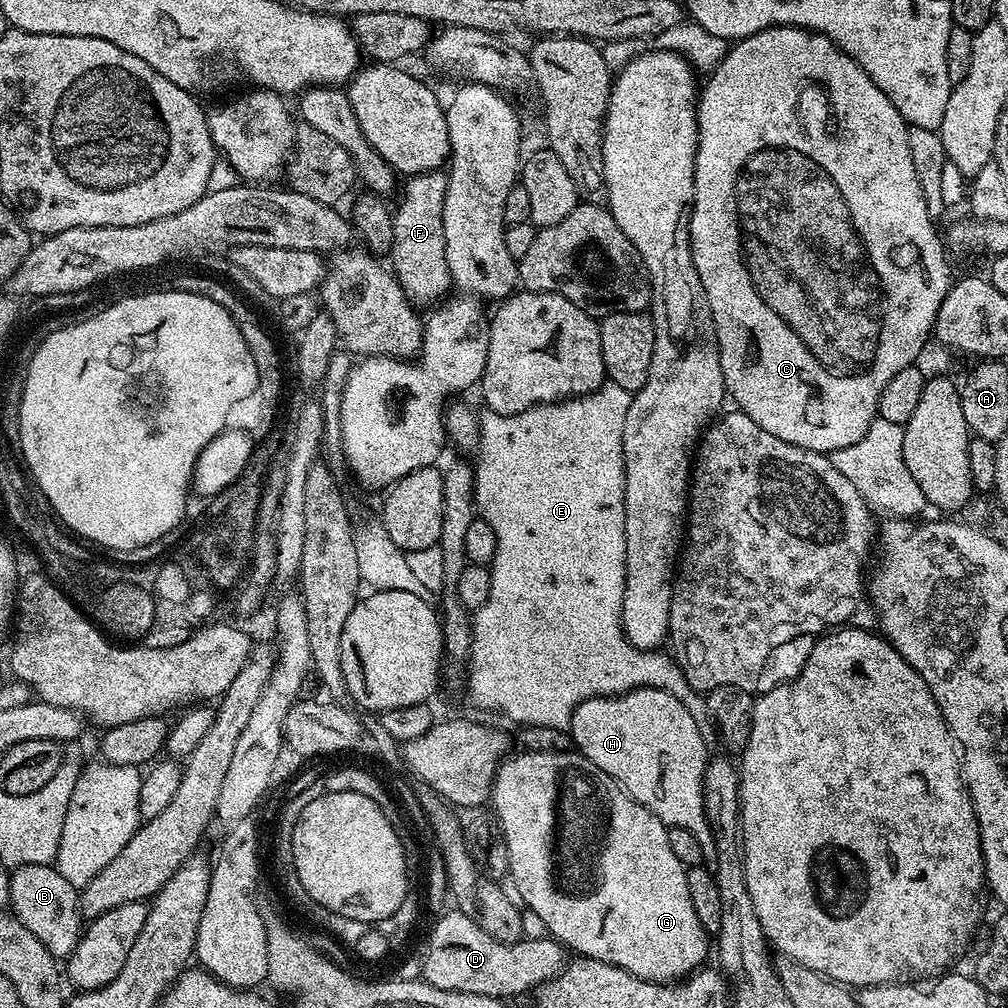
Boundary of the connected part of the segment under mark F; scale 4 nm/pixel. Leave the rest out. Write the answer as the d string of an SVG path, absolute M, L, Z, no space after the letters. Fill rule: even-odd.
M443 171L423 172L403 181L404 193L400 205L392 213L394 246L390 257L392 275L402 286L406 298L413 305L443 301L453 287L450 266L446 262L446 238L442 226L442 210L446 202L448 177ZM444 296L444 297L443 297ZM436 300L436 301L435 301Z

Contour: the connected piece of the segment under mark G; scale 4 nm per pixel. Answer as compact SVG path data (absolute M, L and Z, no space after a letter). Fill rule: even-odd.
M520 750L517 756L509 755L496 769L496 778L492 782L490 808L498 821L498 832L508 843L507 875L518 886L519 893L525 899L526 907L538 914L545 923L547 931L564 945L565 949L580 956L589 956L592 960L601 960L618 966L643 980L652 980L655 984L679 982L697 971L710 956L710 936L704 931L698 914L694 914L694 902L690 902L690 890L686 890L686 865L678 862L668 848L668 828L649 808L643 808L637 800L631 800L628 793L614 782L598 766L581 756L579 752L532 752Z

